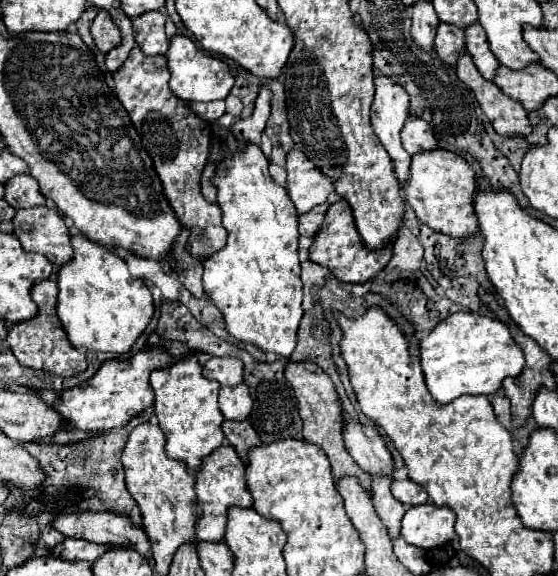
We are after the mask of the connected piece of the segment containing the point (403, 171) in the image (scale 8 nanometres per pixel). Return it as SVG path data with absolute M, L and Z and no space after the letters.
M374 73L374 85L376 95L372 103L372 129L388 151L388 155L392 157L398 181L406 183L410 155L400 143L400 129L404 127L406 117L410 115L408 93L398 83L394 83L394 79L382 73Z

